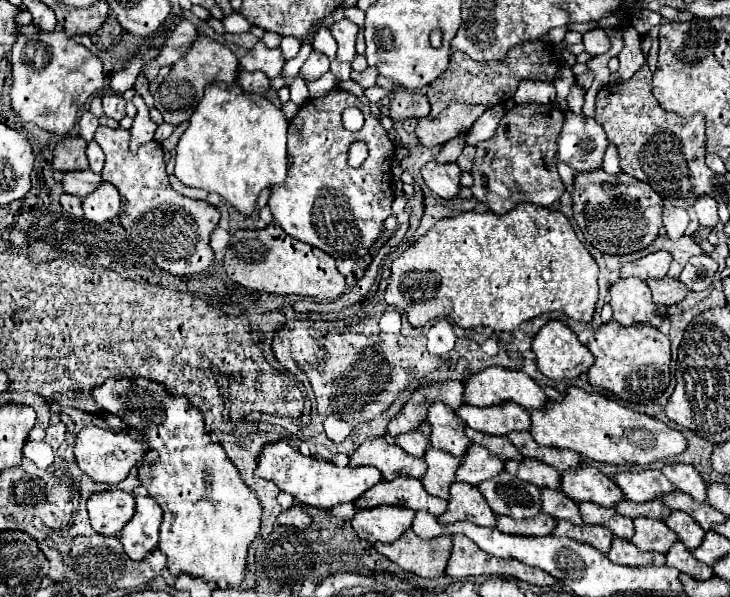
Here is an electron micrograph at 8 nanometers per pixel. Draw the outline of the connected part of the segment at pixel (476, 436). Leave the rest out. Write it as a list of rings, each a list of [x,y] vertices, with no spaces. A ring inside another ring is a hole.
[[[466,426],[466,436],[470,438],[470,442],[474,442],[474,444],[482,444],[484,448],[488,448],[490,452],[494,452],[494,454],[498,454],[498,456],[502,456],[504,454],[504,458],[502,460],[522,460],[522,454],[516,450],[516,446],[504,436],[488,436],[488,434],[482,434],[482,432],[478,432],[478,430],[472,430],[472,428],[468,428]]]

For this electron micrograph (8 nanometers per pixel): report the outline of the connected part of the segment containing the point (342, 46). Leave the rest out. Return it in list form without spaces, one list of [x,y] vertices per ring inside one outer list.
[[[340,20],[330,30],[338,42],[338,56],[336,58],[340,62],[352,62],[352,58],[356,56],[356,36],[358,36],[360,28],[356,24],[352,24],[350,20]]]

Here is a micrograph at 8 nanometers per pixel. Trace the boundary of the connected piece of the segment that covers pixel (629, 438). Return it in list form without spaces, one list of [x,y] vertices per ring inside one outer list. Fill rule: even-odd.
[[[570,386],[560,400],[548,400],[548,408],[528,414],[532,420],[532,428],[528,432],[540,446],[568,448],[598,462],[644,466],[660,458],[676,456],[686,448],[686,438],[664,422],[576,386]]]

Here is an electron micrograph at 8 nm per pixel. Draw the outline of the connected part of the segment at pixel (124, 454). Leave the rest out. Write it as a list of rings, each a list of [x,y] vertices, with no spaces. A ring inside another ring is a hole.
[[[86,426],[76,436],[74,456],[84,474],[88,474],[94,482],[106,482],[106,484],[118,484],[122,482],[128,472],[142,460],[144,456],[144,444],[138,440],[132,440],[128,434],[104,430],[98,426]]]

